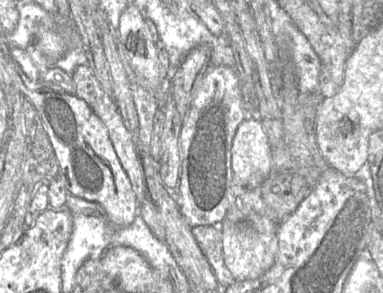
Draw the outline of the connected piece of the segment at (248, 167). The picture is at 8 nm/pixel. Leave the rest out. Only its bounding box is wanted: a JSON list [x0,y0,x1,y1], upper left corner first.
[232,120,272,188]

